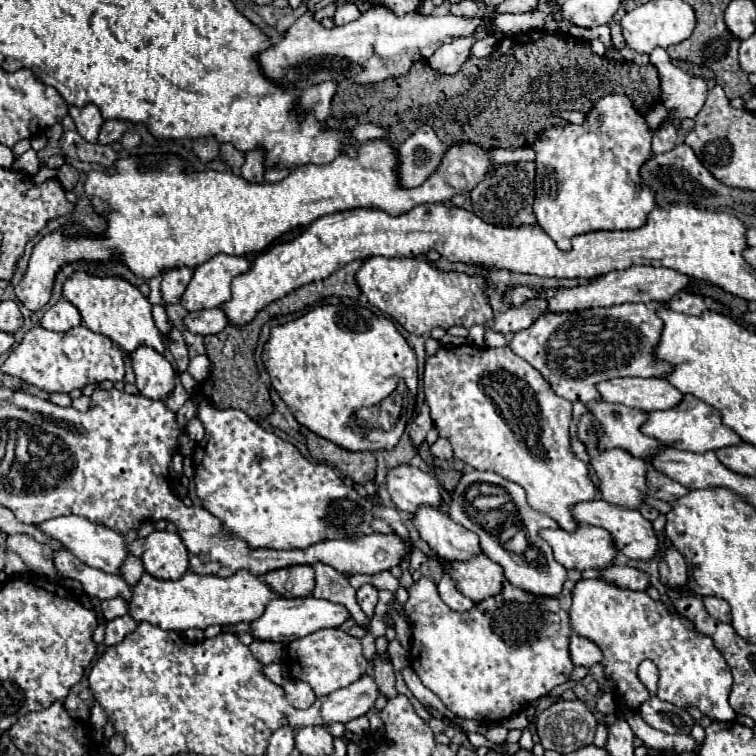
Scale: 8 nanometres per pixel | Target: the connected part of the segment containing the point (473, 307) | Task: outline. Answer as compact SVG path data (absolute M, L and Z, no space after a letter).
M370 257L360 265L356 283L368 297L370 305L402 323L402 327L412 335L430 335L434 327L448 329L452 325L464 325L468 329L474 323L484 325L494 317L484 295L482 277L468 277L466 273L456 271L440 271L422 259Z

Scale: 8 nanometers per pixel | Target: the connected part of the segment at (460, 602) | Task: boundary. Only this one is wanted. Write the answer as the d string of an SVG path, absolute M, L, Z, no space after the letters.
M442 577L442 579L440 579L440 583L438 583L438 593L440 593L442 601L444 601L450 609L454 609L454 611L468 611L468 609L474 607L474 601L468 599L468 597L464 597L464 595L456 589L456 585L452 585L452 579L450 579L450 577Z

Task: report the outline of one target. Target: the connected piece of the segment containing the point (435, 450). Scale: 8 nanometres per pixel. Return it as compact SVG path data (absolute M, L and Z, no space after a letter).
M438 439L432 447L430 447L430 451L432 451L432 455L434 457L438 457L438 459L452 459L454 457L454 453L452 453L452 445L446 441L446 439Z

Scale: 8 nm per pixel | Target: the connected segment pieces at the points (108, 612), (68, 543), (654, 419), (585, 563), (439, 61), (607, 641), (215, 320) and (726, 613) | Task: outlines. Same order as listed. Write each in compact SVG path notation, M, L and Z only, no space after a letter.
M124 599L120 601L102 601L102 611L104 611L104 617L108 621L116 619L116 617L122 617L128 613L128 607L124 605Z
M68 515L68 517L56 517L56 519L48 519L44 523L38 525L44 533L48 533L50 537L58 539L68 551L72 551L82 563L92 565L96 569L102 569L104 573L120 573L120 567L124 565L124 561L128 559L130 551L128 551L128 543L124 541L124 535L116 533L114 529L108 529L104 525L96 525L84 517L78 515Z
M684 395L684 399L674 407L666 411L650 411L646 415L646 423L640 427L640 431L648 437L654 437L670 447L692 451L692 453L704 453L704 451L716 451L722 447L738 445L742 439L722 423L720 413L712 409L708 403L700 401L698 397Z
M578 525L576 531L542 529L540 537L552 547L554 559L566 569L590 569L606 567L612 563L616 549L612 537L602 527Z
M480 29L480 33L476 33L476 37L462 37L460 41L452 41L450 45L442 45L434 51L434 55L428 59L430 67L438 73L456 73L462 63L470 57L470 45L476 39L486 37L488 33L484 29Z
M580 579L572 591L570 623L576 635L594 641L602 653L606 677L616 679L616 699L626 709L638 709L648 699L648 689L638 679L638 665L650 659L660 673L656 695L676 707L694 705L716 721L732 721L736 717L728 703L732 689L730 669L714 647L710 637L694 631L680 615L670 617L662 601L654 601L644 591L620 589L604 579Z
M220 307L188 313L186 319L184 319L184 325L188 327L188 331L198 333L198 335L214 335L214 333L220 333L224 327L228 327L228 323L230 321L228 321L226 313Z
M704 597L704 607L708 611L710 617L722 621L722 623L730 623L730 605L724 599L718 597Z

